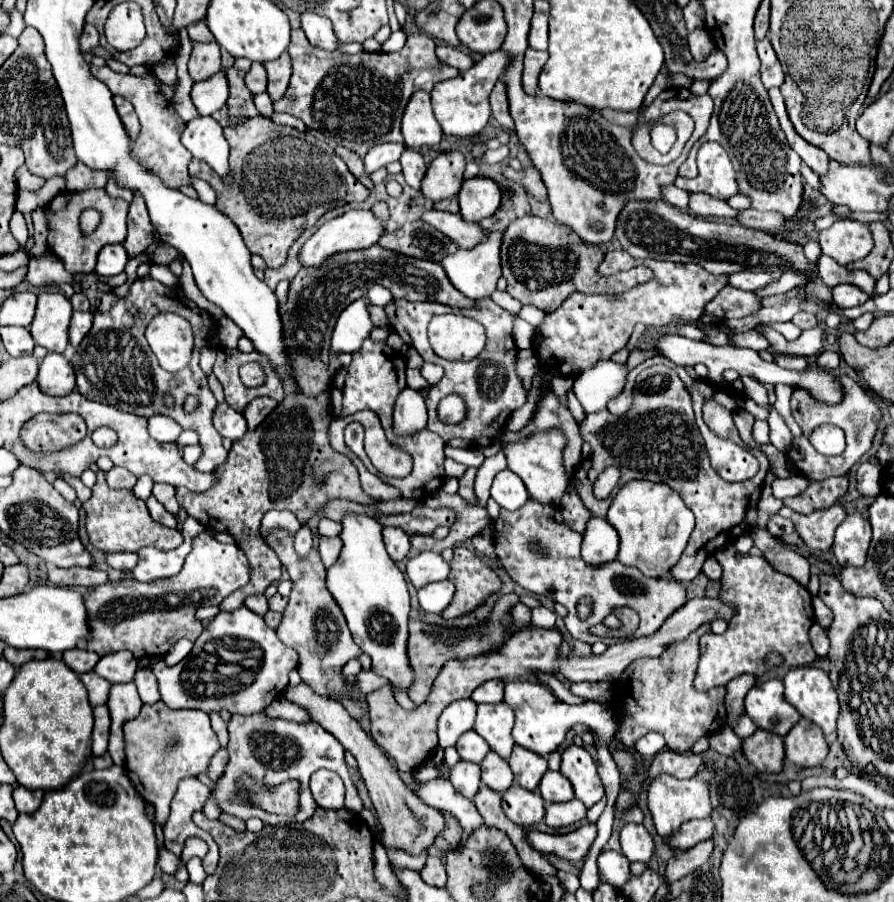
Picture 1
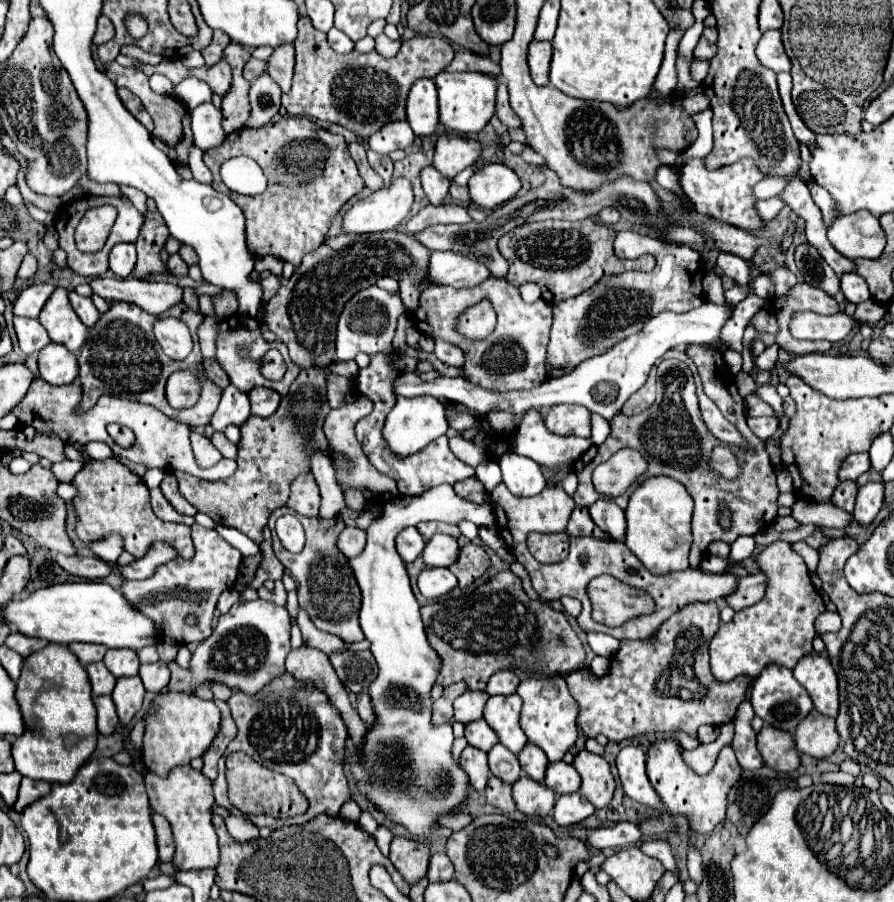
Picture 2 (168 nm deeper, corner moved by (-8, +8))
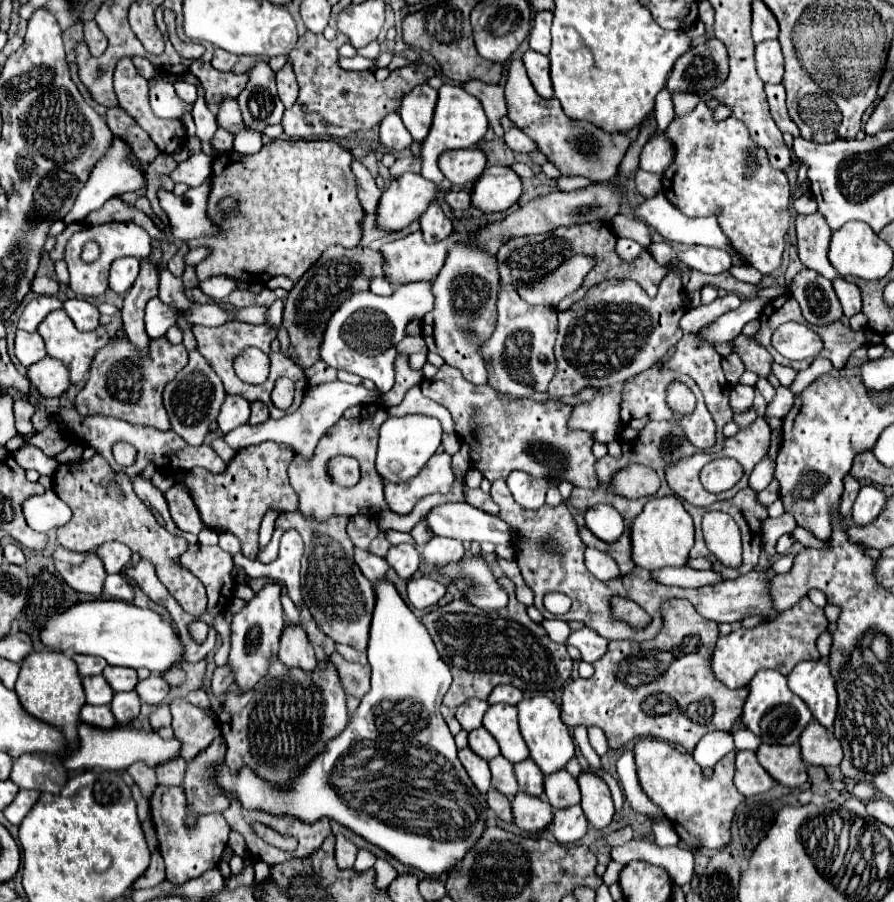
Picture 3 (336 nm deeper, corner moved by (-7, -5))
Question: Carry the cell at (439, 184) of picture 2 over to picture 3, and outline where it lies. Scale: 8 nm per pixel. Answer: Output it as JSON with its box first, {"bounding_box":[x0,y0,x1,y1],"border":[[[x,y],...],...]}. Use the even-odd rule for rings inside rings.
{"bounding_box":[419,203,453,243],"border":[[[431,203],[431,207],[421,215],[419,225],[425,243],[439,243],[453,235],[453,225],[437,203]]]}

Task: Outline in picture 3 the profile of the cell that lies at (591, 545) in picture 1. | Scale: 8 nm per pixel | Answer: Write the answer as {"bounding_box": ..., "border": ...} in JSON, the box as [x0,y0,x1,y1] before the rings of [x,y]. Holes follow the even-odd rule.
{"bounding_box":[585,505,623,543],"border":[[[595,505],[585,511],[587,529],[603,539],[605,543],[613,543],[623,533],[623,517],[611,505]]]}

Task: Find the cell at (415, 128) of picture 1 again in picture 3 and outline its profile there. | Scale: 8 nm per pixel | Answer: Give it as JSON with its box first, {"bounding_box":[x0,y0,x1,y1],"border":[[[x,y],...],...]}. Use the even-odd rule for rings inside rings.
{"bounding_box":[399,83,437,143],"border":[[[427,83],[411,89],[401,101],[399,107],[401,119],[417,143],[421,143],[431,129],[435,103],[437,103],[437,91]]]}

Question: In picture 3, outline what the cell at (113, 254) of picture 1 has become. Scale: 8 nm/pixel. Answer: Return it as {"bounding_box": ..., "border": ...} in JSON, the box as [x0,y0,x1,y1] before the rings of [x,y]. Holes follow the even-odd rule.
{"bounding_box":[109,257,139,293],"border":[[[121,257],[111,265],[109,287],[115,293],[127,293],[139,275],[139,259],[135,257]]]}

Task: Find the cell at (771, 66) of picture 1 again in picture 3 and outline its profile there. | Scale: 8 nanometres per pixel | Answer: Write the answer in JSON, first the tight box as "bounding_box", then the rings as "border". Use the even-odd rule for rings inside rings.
{"bounding_box":[755,41,783,83],"border":[[[763,41],[755,49],[757,73],[765,83],[783,81],[783,53],[779,41]]]}

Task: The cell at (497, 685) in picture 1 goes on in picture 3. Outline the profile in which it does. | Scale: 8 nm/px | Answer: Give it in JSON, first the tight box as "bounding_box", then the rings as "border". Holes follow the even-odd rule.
{"bounding_box":[489,685,523,705],"border":[[[497,685],[491,695],[489,695],[489,705],[495,705],[495,703],[507,703],[507,705],[517,705],[519,701],[523,699],[523,693],[517,689],[517,687],[511,687],[511,685]]]}

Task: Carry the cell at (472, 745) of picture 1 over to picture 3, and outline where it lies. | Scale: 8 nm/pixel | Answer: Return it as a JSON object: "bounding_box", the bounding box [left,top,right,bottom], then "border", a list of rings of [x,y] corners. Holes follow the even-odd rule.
{"bounding_box":[469,727,499,761],"border":[[[479,727],[469,733],[469,747],[485,761],[491,761],[493,757],[499,755],[499,745],[497,745],[495,737],[491,737],[491,733],[485,727]]]}

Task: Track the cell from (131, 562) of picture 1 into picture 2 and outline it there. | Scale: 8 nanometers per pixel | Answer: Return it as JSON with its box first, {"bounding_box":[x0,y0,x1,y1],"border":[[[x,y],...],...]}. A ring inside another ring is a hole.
{"bounding_box":[88,536,124,562],"border":[[[116,536],[104,538],[104,540],[94,542],[94,544],[88,544],[88,548],[90,548],[96,556],[100,556],[102,560],[106,560],[106,562],[116,562],[116,558],[124,552],[122,540],[116,538]]]}

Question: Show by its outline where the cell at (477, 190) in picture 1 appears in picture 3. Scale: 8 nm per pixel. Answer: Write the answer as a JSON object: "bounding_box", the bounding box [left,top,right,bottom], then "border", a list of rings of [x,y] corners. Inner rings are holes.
{"bounding_box":[471,167,521,213],"border":[[[485,167],[477,179],[471,203],[483,213],[501,213],[521,195],[521,179],[511,167]]]}

